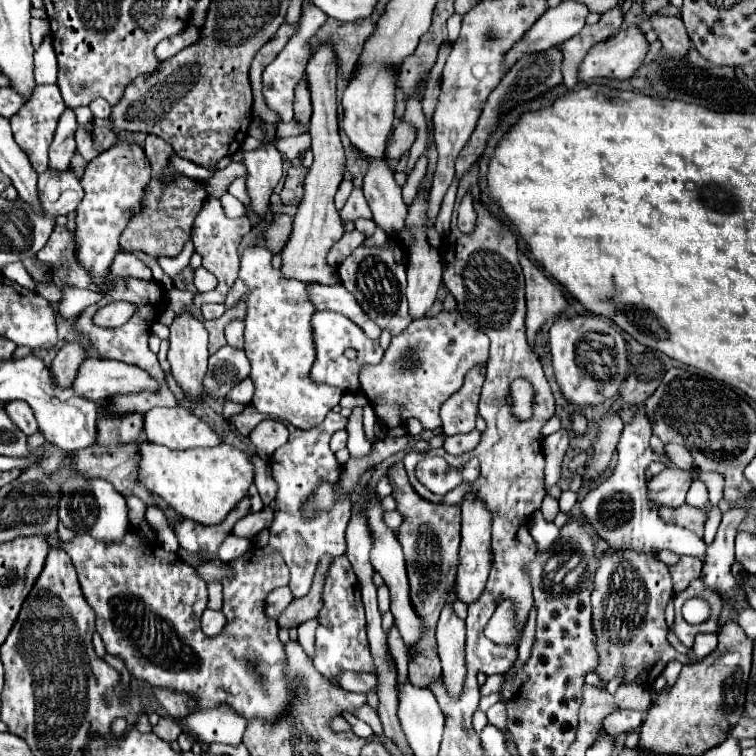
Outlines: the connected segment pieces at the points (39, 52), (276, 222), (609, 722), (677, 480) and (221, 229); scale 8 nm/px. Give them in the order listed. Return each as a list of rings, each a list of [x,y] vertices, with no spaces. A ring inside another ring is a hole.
[[[43,39],[43,43],[35,49],[33,55],[35,69],[33,69],[36,83],[51,84],[57,81],[57,59],[51,45],[51,39]]]
[[[287,213],[277,215],[277,217],[271,221],[271,225],[263,231],[263,239],[265,239],[267,249],[269,249],[273,255],[281,253],[281,251],[285,249],[287,241],[289,241],[291,233],[293,233],[293,217],[287,215]]]
[[[621,709],[621,711],[615,711],[611,713],[607,719],[605,719],[605,731],[607,733],[613,733],[613,735],[621,735],[621,733],[627,733],[627,731],[635,731],[639,729],[643,721],[643,715],[639,711],[629,711],[629,709]]]
[[[663,469],[659,475],[647,481],[649,501],[655,507],[681,507],[685,503],[687,489],[693,481],[693,471]]]
[[[207,199],[207,203],[203,203],[203,209],[199,211],[199,215],[195,219],[191,239],[193,239],[195,251],[203,257],[203,267],[219,279],[219,285],[217,285],[217,289],[213,289],[209,293],[203,293],[203,295],[200,295],[199,292],[195,293],[194,305],[197,308],[201,308],[205,303],[223,303],[225,301],[227,291],[231,289],[231,285],[235,283],[237,273],[239,273],[239,253],[237,253],[239,243],[249,231],[251,231],[249,219],[247,217],[229,219],[225,215],[219,199]],[[205,207],[209,207],[209,209],[205,209]]]

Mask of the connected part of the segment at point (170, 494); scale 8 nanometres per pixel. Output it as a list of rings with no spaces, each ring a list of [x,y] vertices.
[[[155,443],[141,445],[141,483],[149,491],[163,497],[179,515],[201,525],[219,525],[231,509],[249,495],[253,483],[251,455],[227,443],[211,449],[171,451]]]

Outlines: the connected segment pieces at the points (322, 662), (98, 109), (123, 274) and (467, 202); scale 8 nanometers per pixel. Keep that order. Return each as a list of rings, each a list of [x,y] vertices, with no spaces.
[[[333,559],[325,577],[323,607],[317,615],[317,641],[313,665],[319,673],[327,673],[327,679],[335,683],[335,677],[343,671],[373,671],[373,657],[367,643],[365,611],[361,601],[361,589],[355,573],[349,569],[347,559]]]
[[[95,99],[89,103],[89,109],[93,111],[95,117],[101,117],[101,119],[107,119],[109,113],[111,113],[111,105],[105,101],[105,99]]]
[[[117,255],[111,263],[111,269],[109,269],[109,279],[111,277],[113,277],[113,281],[115,279],[127,279],[127,277],[145,279],[145,281],[153,279],[151,269],[133,255]]]
[[[465,193],[458,208],[458,228],[463,234],[471,234],[475,229],[475,221],[477,221],[477,213],[473,209],[473,195]]]

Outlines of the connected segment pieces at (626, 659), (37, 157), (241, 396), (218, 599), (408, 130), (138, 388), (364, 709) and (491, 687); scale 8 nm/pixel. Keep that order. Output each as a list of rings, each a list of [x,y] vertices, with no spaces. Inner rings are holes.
[[[611,549],[611,555],[599,561],[591,605],[597,649],[601,653],[597,673],[603,681],[611,681],[619,669],[625,669],[625,683],[637,681],[639,685],[651,685],[671,659],[689,663],[687,655],[677,653],[667,641],[669,627],[665,623],[665,607],[671,595],[671,573],[667,565],[657,559],[657,551]]]
[[[35,85],[33,97],[29,99],[29,103],[25,103],[25,107],[17,115],[11,117],[13,137],[15,137],[17,145],[27,153],[27,157],[37,173],[47,170],[49,147],[53,141],[55,129],[57,129],[57,121],[63,111],[65,111],[65,103],[63,103],[63,97],[61,97],[57,85]]]
[[[247,377],[245,381],[237,383],[237,385],[235,385],[235,387],[229,391],[227,399],[235,401],[235,403],[241,403],[241,405],[247,405],[247,403],[251,403],[251,399],[253,399],[253,393],[255,393],[253,381]]]
[[[209,583],[209,605],[207,609],[221,609],[223,605],[223,593],[221,593],[221,583]]]
[[[401,121],[397,127],[395,127],[395,133],[391,135],[389,139],[389,145],[387,145],[387,159],[399,159],[403,153],[407,153],[411,149],[411,145],[415,143],[415,127]]]
[[[87,359],[75,381],[75,393],[99,403],[113,395],[159,391],[159,383],[141,367],[109,359]]]
[[[368,704],[363,705],[354,712],[354,716],[367,723],[376,735],[383,735],[383,727],[374,709]]]
[[[491,675],[491,677],[487,677],[487,681],[485,681],[485,685],[481,687],[481,695],[489,695],[489,693],[499,693],[499,689],[501,689],[501,685],[503,685],[503,675]]]

